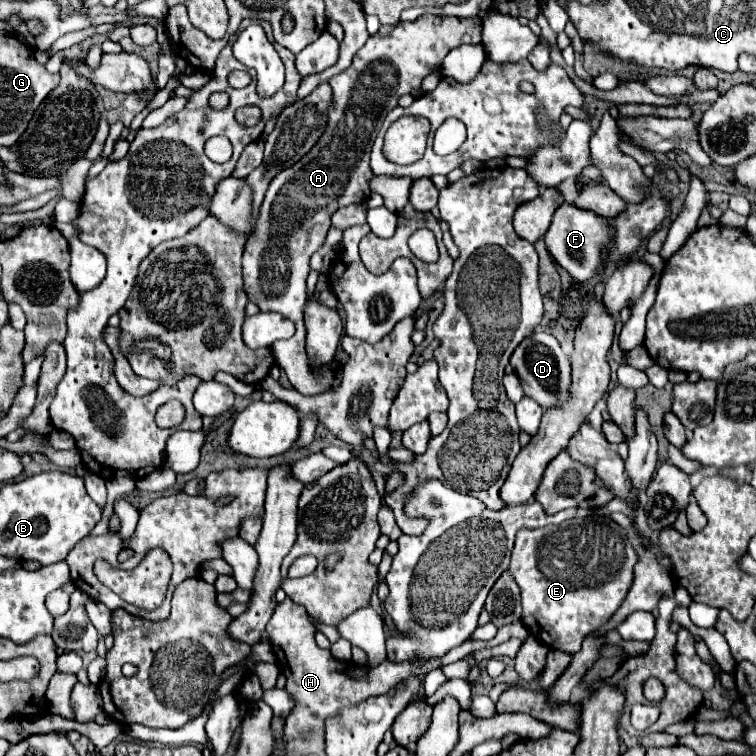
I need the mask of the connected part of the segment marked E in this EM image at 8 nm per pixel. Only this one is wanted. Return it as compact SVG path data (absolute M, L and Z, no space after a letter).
M572 518L562 522L562 526L548 528L522 528L516 534L516 544L512 550L510 572L520 586L522 596L522 622L548 648L558 648L568 654L576 654L580 650L582 640L588 632L598 630L606 624L612 614L622 604L630 584L632 584L632 568L636 564L636 552L630 542L622 538L622 528L610 518Z

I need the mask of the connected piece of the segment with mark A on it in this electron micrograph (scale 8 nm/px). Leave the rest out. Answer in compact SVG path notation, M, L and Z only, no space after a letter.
M426 14L414 22L400 22L388 36L370 36L356 52L350 68L330 80L334 90L332 108L328 108L328 124L320 140L292 168L278 172L268 186L266 198L260 206L256 232L244 248L244 290L250 302L258 304L260 310L278 312L294 322L296 334L290 340L272 344L272 352L294 390L304 396L314 396L334 388L324 380L324 374L312 374L314 370L308 364L304 348L304 304L310 256L324 246L332 214L338 208L364 202L370 196L370 150L386 112L396 106L396 100L402 94L420 88L428 72L438 72L450 50L460 44L480 44L483 22L481 16L438 18Z

